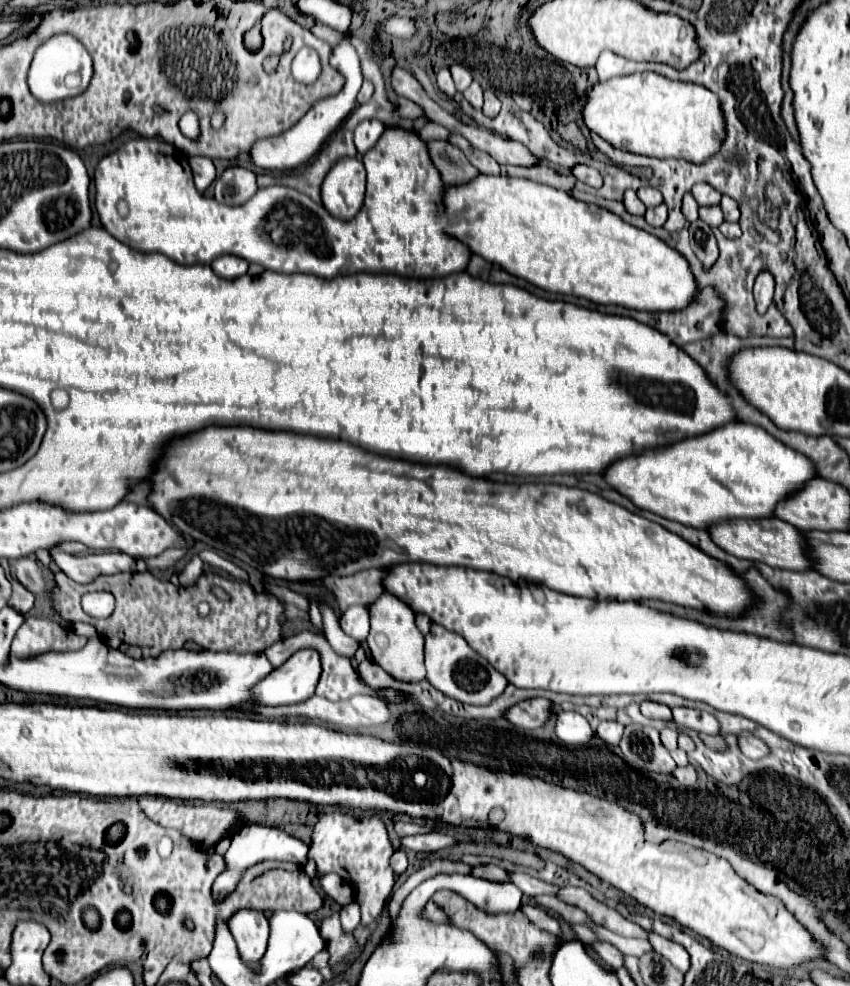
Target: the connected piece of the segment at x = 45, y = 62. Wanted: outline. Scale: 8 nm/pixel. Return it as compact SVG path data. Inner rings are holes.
M58 34L46 40L34 54L28 71L27 82L30 92L42 102L56 102L70 96L78 96L86 90L92 78L92 58L86 48L70 34Z

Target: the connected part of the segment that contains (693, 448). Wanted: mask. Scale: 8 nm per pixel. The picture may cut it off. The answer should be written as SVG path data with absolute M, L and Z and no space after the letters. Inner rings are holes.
M732 422L724 428L716 428L706 436L696 436L690 440L680 440L670 448L644 452L642 456L630 456L612 464L606 474L606 482L614 486L620 494L628 496L638 508L650 510L666 520L674 520L692 528L708 530L712 524L726 520L758 520L758 518L774 518L776 506L800 492L810 478L818 478L814 472L814 462L802 452L794 452L794 448L780 444L774 436L770 436L764 428Z

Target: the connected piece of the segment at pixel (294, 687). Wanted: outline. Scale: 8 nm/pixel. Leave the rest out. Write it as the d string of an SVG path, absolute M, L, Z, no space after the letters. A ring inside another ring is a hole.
M298 650L290 660L286 660L280 668L274 668L268 676L264 676L258 684L254 684L250 700L258 706L286 706L286 704L298 704L314 694L314 688L320 678L320 656L316 650Z

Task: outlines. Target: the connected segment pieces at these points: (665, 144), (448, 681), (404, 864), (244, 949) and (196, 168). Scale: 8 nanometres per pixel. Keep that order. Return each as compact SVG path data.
M656 72L630 74L630 76L612 78L608 82L596 84L588 92L588 102L584 108L584 122L592 132L598 132L604 140L608 140L612 146L620 150L634 152L634 154L646 154L654 158L684 158L684 160L698 162L698 164L714 156L720 150L722 140L726 138L724 112L714 92L694 82L670 80Z
M432 624L432 630L426 636L426 672L426 678L434 688L464 704L490 704L490 700L500 696L508 684L508 680L490 666L488 660L482 660L462 636L440 624Z
M400 848L400 850L396 850L394 854L392 854L392 858L390 858L390 864L392 864L392 868L394 868L395 872L398 875L402 874L406 868L408 868L408 858L406 858L406 852Z
M238 910L228 920L230 932L238 944L240 956L248 966L256 966L256 962L266 952L268 942L268 920L262 912L254 910Z
M194 156L190 158L190 168L194 174L194 184L198 188L198 192L204 192L216 178L216 168L212 164L210 158L206 156Z

